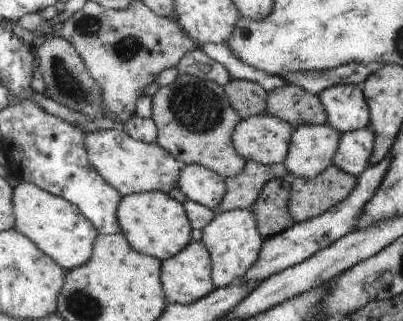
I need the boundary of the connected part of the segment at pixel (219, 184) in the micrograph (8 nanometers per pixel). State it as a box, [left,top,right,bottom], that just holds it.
[177,163,227,210]

